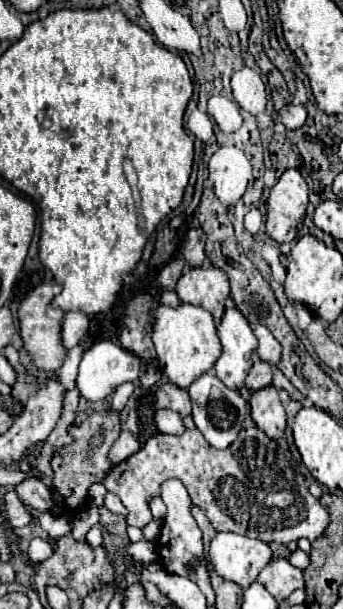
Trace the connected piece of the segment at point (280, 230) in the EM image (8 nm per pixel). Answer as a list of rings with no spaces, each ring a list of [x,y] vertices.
[[[285,170],[277,184],[271,188],[267,200],[265,232],[275,242],[293,242],[305,218],[309,204],[309,188],[299,170]]]

